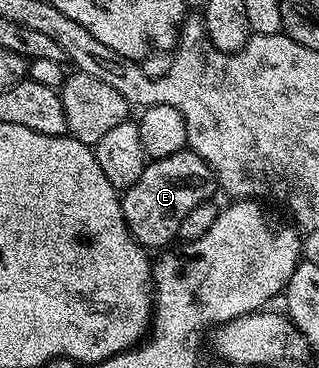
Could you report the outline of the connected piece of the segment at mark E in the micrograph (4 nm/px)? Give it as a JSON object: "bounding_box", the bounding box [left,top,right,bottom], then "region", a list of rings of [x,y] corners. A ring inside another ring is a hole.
{"bounding_box":[123,149,215,249],"region":[[[186,149],[171,153],[171,157],[146,162],[143,177],[139,177],[135,185],[123,192],[123,221],[142,247],[165,249],[177,239],[179,221],[183,221],[183,217],[187,217],[187,213],[195,209],[195,205],[210,202],[214,198],[213,191],[215,192],[213,170],[195,152]]]}

